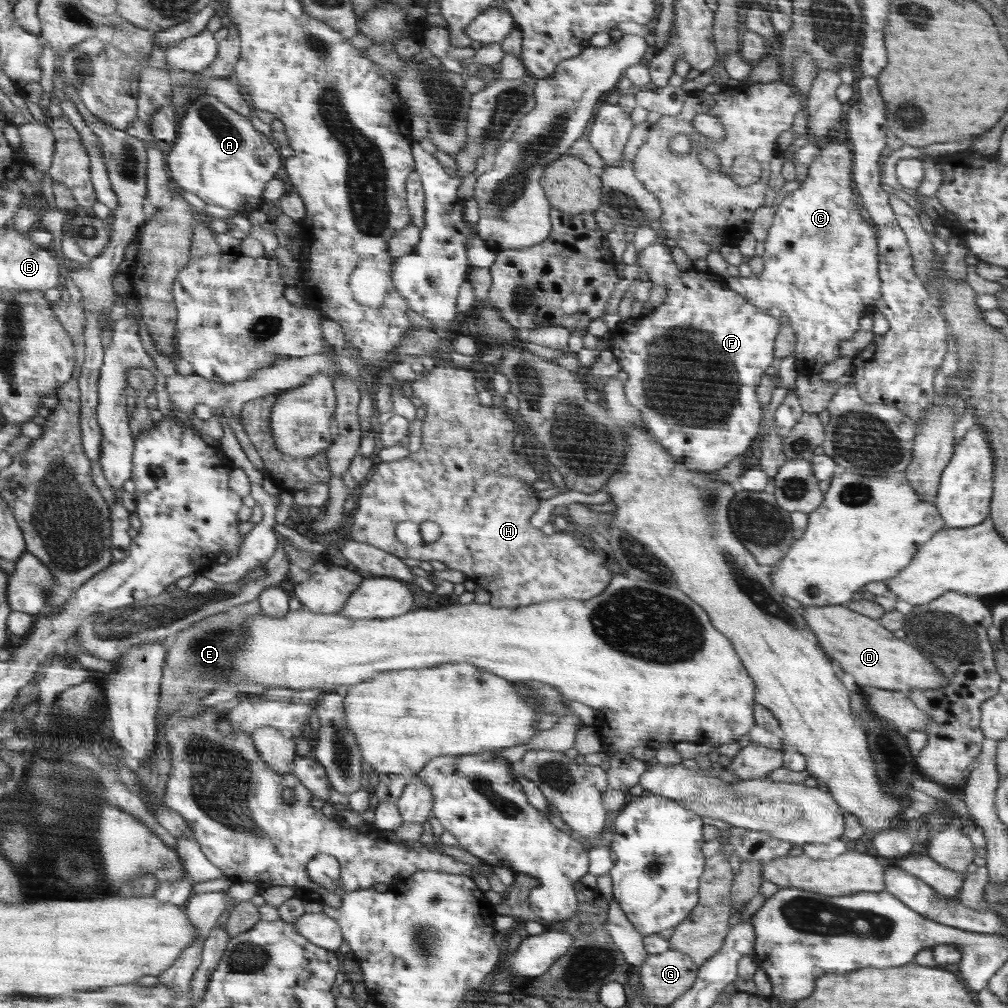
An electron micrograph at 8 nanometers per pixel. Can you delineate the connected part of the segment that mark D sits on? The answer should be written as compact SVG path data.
M846 605L805 606L805 619L825 653L848 672L847 676L854 676L856 686L862 689L873 687L908 694L918 688L938 690L949 685L949 678L917 647L894 636L893 630L882 628L876 619L849 610Z

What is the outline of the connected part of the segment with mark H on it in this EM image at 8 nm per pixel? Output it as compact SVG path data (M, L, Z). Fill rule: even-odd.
M411 327L405 335L405 341L394 352L396 358L392 354L386 363L396 365L413 356L431 356L436 361L432 370L418 376L411 384L414 396L426 407L426 416L422 420L421 446L406 458L375 465L366 484L361 488L360 498L354 508L350 538L380 547L401 559L440 560L447 568L463 572L470 587L477 584L484 586L490 593L489 603L493 607L520 608L552 599L588 600L602 594L609 588L612 576L610 570L604 568L604 562L596 556L596 552L588 554L564 531L547 535L530 526L530 516L538 508L536 492L532 487L536 472L532 468L528 470L528 466L516 464L518 454L512 452L514 424L504 416L500 403L495 408L480 406L478 394L474 390L474 376L468 372L468 368L453 366L444 354L445 349L445 345L441 345L437 338L436 330ZM426 520L436 522L442 530L438 540L408 548L394 536L394 530L400 522L422 524Z

